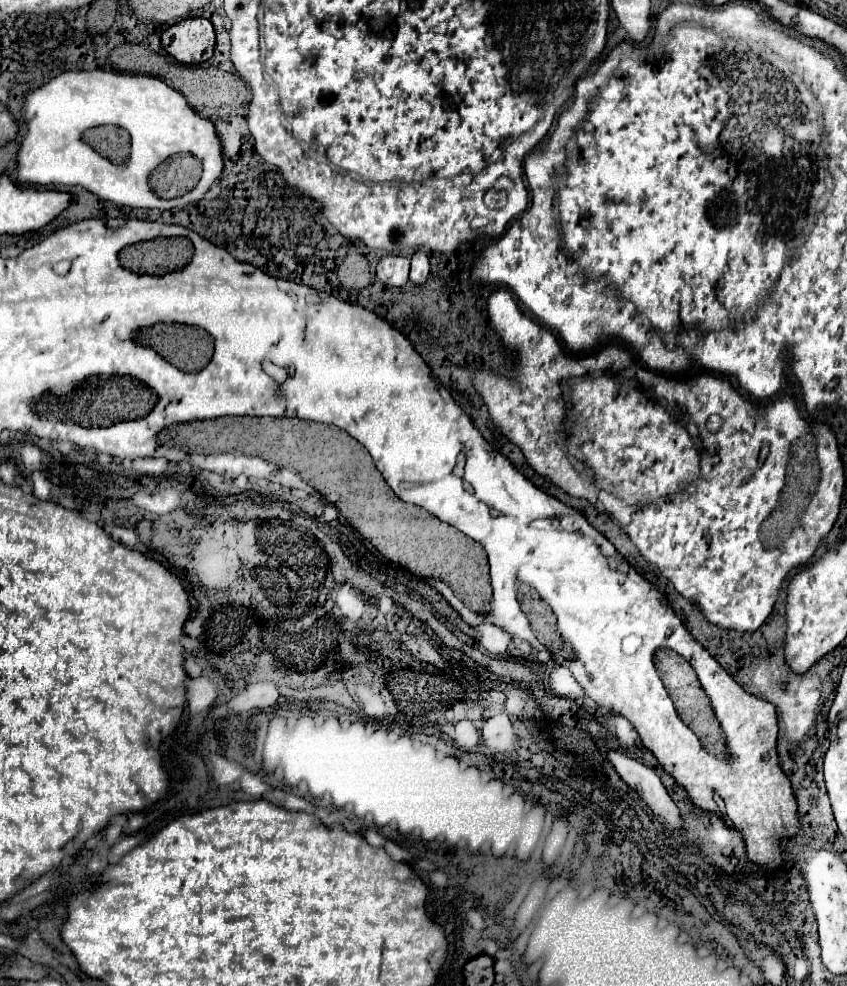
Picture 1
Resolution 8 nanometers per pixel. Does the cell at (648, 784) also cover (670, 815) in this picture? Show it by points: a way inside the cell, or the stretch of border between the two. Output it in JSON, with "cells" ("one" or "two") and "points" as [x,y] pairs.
{"cells":"one","points":[[655,799]]}

